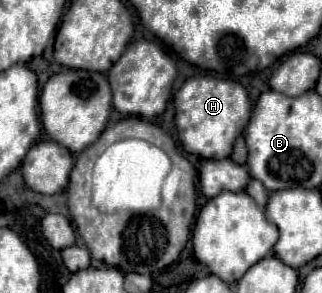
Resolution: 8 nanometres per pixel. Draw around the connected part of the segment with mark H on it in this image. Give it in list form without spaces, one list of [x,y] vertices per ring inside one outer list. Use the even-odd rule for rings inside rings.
[[[208,75],[190,77],[174,95],[176,129],[184,151],[200,155],[204,159],[226,159],[232,153],[234,141],[242,135],[250,119],[250,99],[246,89],[228,79],[216,79]]]

